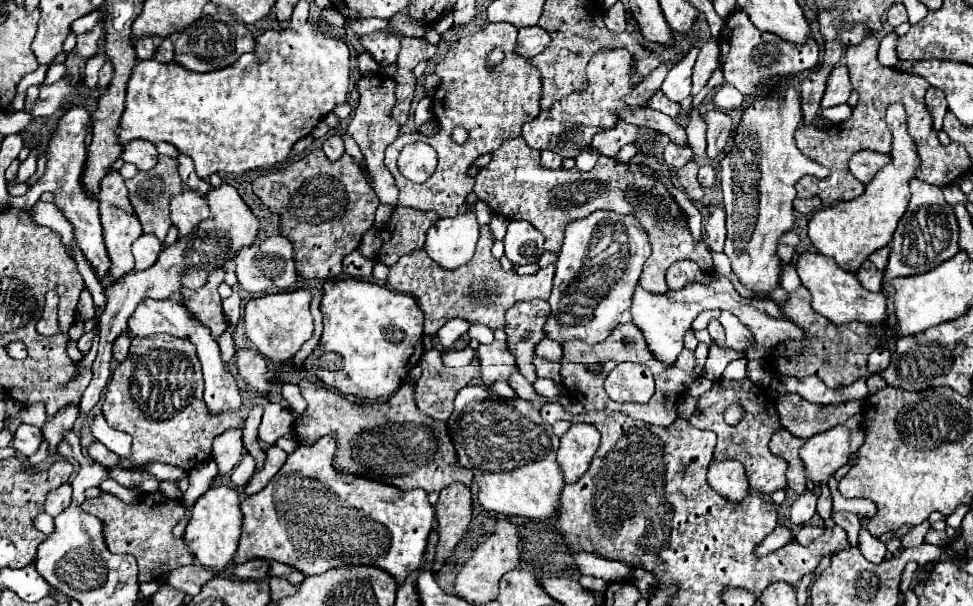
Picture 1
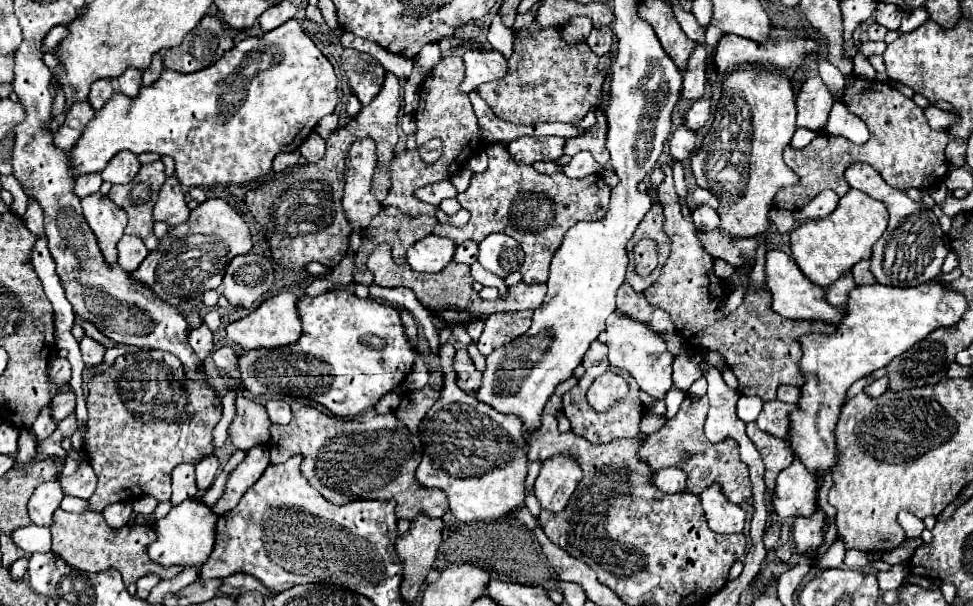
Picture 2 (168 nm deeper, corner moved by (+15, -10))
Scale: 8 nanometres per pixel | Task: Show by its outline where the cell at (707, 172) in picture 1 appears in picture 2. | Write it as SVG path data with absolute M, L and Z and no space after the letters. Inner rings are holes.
M696 187L694 191L692 191L692 199L694 199L694 203L696 205L700 205L700 203L708 203L710 207L714 207L714 209L718 209L718 201L716 201L716 197L712 197L712 193L710 191L706 191L706 189L700 189L700 187Z

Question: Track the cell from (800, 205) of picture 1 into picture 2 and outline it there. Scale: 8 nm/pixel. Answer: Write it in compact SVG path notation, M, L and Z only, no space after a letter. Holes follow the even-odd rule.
M776 207L772 209L770 219L772 219L772 223L778 227L780 233L788 233L788 231L796 225L796 221L794 221L794 217L792 217L790 211L782 211L782 209L776 209Z

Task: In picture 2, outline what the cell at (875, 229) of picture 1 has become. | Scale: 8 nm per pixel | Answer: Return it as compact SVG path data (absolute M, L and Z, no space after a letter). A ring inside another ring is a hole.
M850 189L838 207L824 219L814 219L790 231L790 251L800 271L816 285L826 289L844 271L850 271L858 261L870 259L872 245L880 239L888 225L886 207L858 189Z

